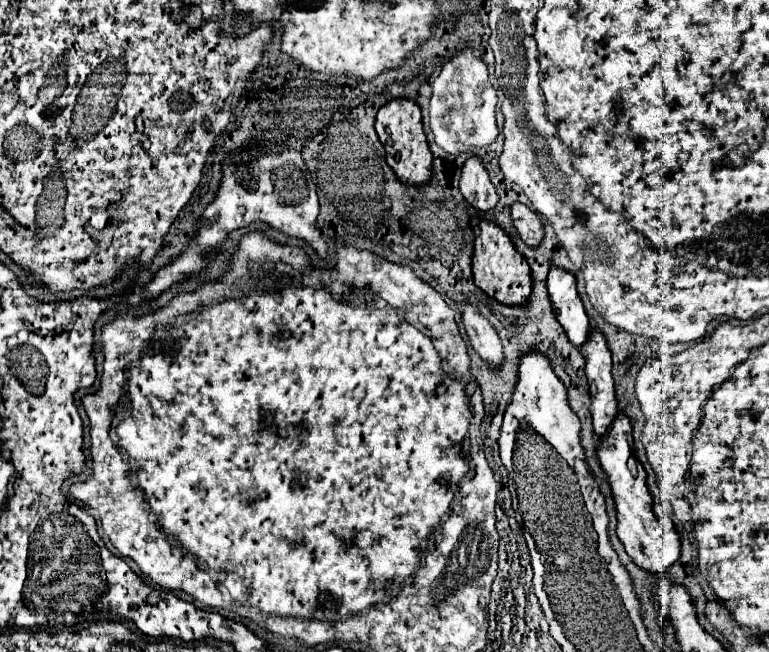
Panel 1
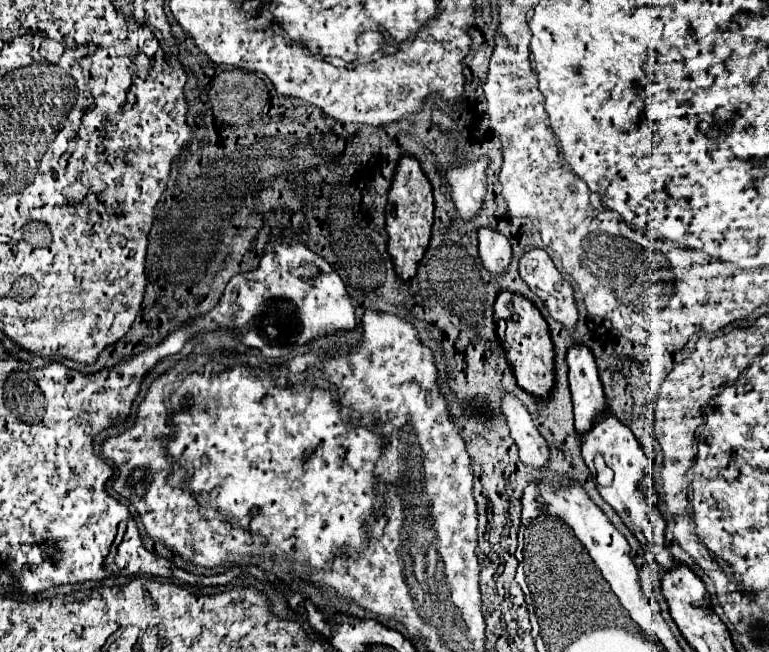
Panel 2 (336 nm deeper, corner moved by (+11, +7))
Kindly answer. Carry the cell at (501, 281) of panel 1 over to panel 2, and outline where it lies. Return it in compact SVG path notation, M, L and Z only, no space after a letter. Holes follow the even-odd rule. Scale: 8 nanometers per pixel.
M500 292L494 308L496 308L496 314L494 314L496 320L506 322L504 346L506 346L506 358L514 372L516 384L522 390L530 392L536 400L546 400L556 382L556 378L554 378L554 344L550 338L548 324L542 320L542 314L538 312L538 308L520 294Z

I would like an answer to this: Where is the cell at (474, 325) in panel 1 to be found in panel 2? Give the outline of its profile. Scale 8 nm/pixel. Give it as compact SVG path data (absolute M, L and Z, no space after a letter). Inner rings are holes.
M504 394L502 412L506 416L512 438L518 446L520 462L524 462L526 466L536 468L536 470L546 468L550 462L550 448L548 448L546 440L540 436L540 432L536 430L524 404L518 398L514 398L512 394Z

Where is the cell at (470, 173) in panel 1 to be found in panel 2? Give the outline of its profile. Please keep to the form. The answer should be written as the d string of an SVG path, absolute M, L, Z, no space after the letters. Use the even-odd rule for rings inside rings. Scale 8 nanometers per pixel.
M480 228L478 242L480 242L480 258L484 268L492 274L504 274L512 260L512 248L508 238L498 234L496 230Z

